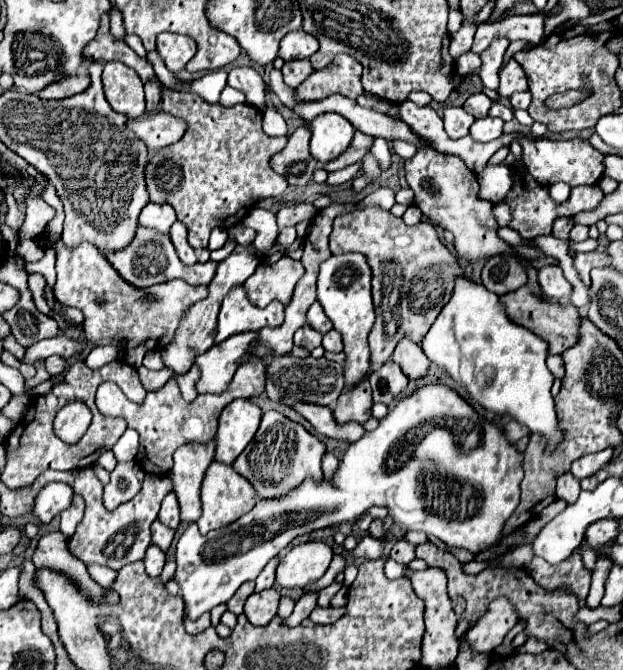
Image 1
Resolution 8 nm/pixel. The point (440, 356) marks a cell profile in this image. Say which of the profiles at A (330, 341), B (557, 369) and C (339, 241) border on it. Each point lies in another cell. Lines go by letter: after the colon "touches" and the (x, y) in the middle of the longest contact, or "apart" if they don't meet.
A: apart
B: touches (549, 369)
C: touches (442, 307)

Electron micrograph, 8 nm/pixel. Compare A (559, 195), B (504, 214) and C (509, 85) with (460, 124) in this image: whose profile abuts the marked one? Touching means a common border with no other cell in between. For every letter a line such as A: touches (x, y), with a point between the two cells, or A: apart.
A: apart
B: apart
C: apart

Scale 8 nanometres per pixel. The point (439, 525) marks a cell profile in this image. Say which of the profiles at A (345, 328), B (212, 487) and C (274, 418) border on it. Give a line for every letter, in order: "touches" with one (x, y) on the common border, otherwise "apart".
A: apart
B: touches (226, 525)
C: touches (293, 490)

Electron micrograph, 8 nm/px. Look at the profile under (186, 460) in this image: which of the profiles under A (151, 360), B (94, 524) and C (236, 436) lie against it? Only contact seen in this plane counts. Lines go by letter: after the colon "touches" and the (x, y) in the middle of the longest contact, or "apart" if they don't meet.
A: apart
B: touches (171, 481)
C: touches (214, 449)

